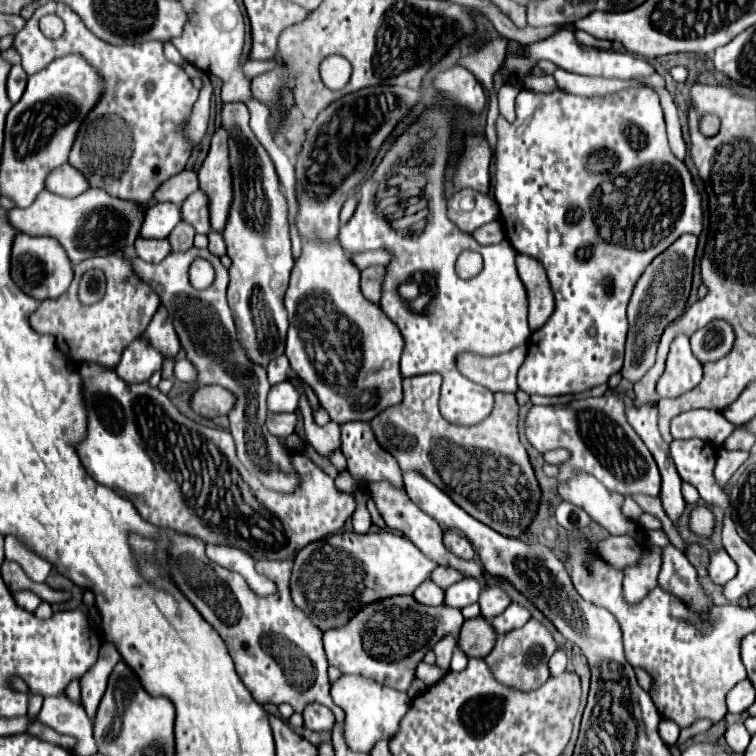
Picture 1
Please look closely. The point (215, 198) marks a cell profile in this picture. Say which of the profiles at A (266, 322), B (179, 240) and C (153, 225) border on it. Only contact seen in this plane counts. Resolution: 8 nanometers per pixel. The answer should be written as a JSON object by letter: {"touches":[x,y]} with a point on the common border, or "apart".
{"A":{"touches":[231,176]},"B":"apart","C":"apart"}

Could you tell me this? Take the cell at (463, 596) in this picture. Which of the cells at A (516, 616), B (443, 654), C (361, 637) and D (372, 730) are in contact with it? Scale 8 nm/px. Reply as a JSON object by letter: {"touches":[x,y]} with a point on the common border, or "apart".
{"A":"apart","B":"apart","C":{"touches":[451,606]},"D":"apart"}

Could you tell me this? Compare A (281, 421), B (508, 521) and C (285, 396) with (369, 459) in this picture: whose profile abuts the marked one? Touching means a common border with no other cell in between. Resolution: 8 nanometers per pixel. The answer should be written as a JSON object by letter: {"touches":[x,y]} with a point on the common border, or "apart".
{"A":"apart","B":{"touches":[384,448]},"C":"apart"}

